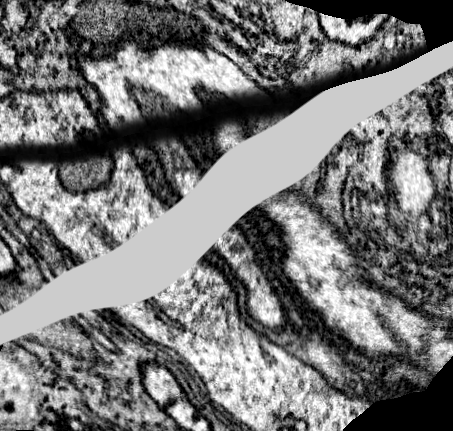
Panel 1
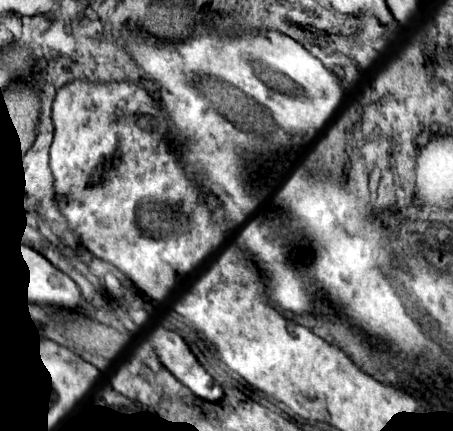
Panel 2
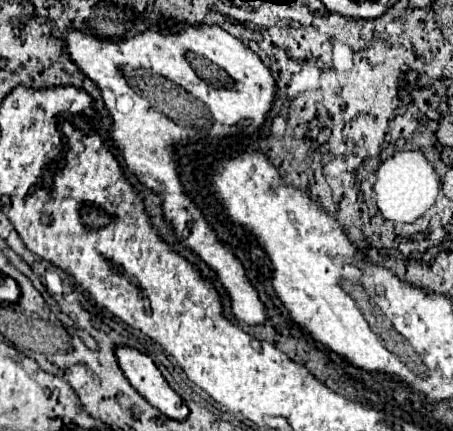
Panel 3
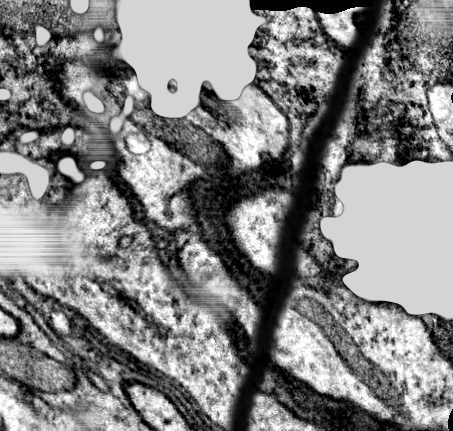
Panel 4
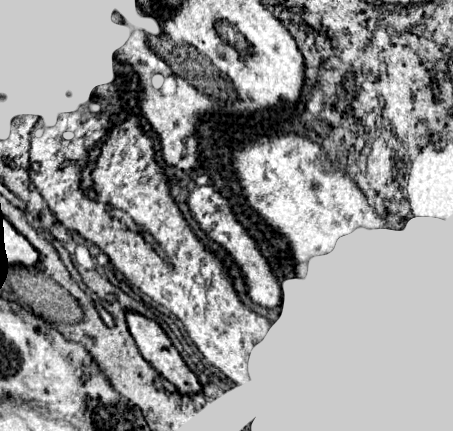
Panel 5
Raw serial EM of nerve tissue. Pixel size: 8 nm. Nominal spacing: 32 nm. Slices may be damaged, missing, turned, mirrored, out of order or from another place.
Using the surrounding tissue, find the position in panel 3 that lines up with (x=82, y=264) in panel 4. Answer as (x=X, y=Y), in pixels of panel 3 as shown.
(x=76, y=226)

